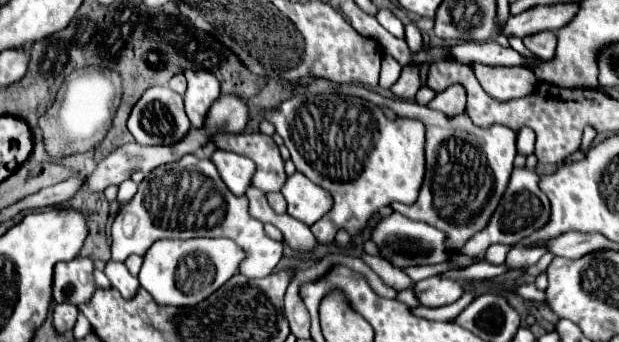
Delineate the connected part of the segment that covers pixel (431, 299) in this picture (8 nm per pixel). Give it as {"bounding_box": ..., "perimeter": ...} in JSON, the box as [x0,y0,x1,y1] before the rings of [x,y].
{"bounding_box":[412,278,464,308],"perimeter":[[[426,278],[420,282],[414,282],[412,286],[420,306],[428,306],[428,308],[438,308],[438,306],[446,306],[456,302],[464,290],[460,282],[454,280],[444,280],[444,278]]]}

